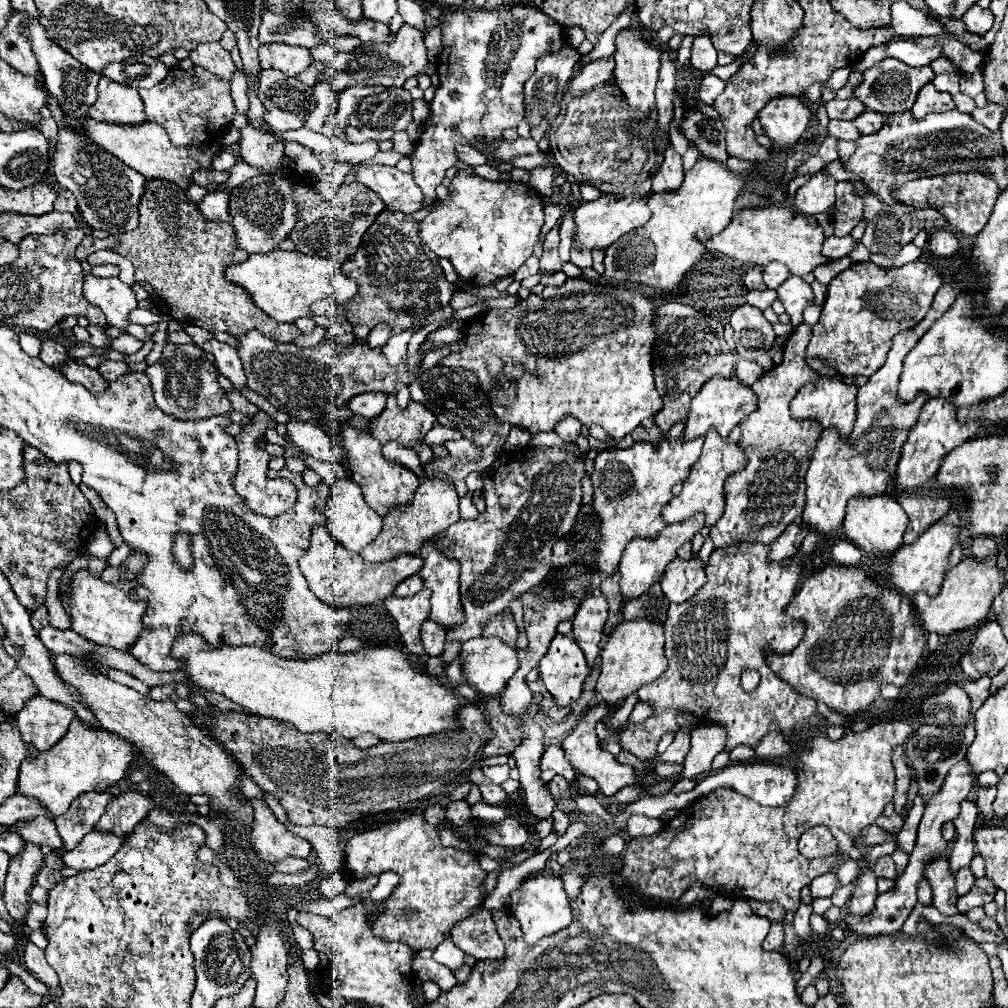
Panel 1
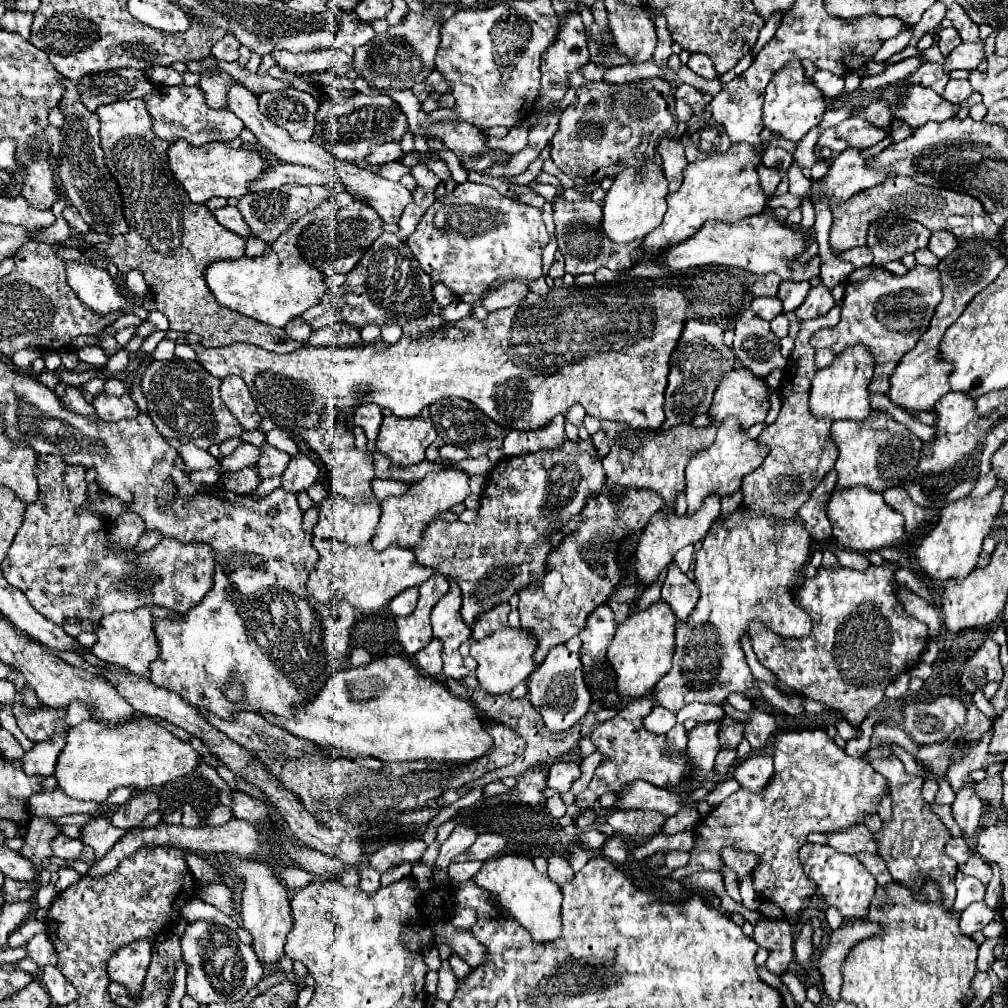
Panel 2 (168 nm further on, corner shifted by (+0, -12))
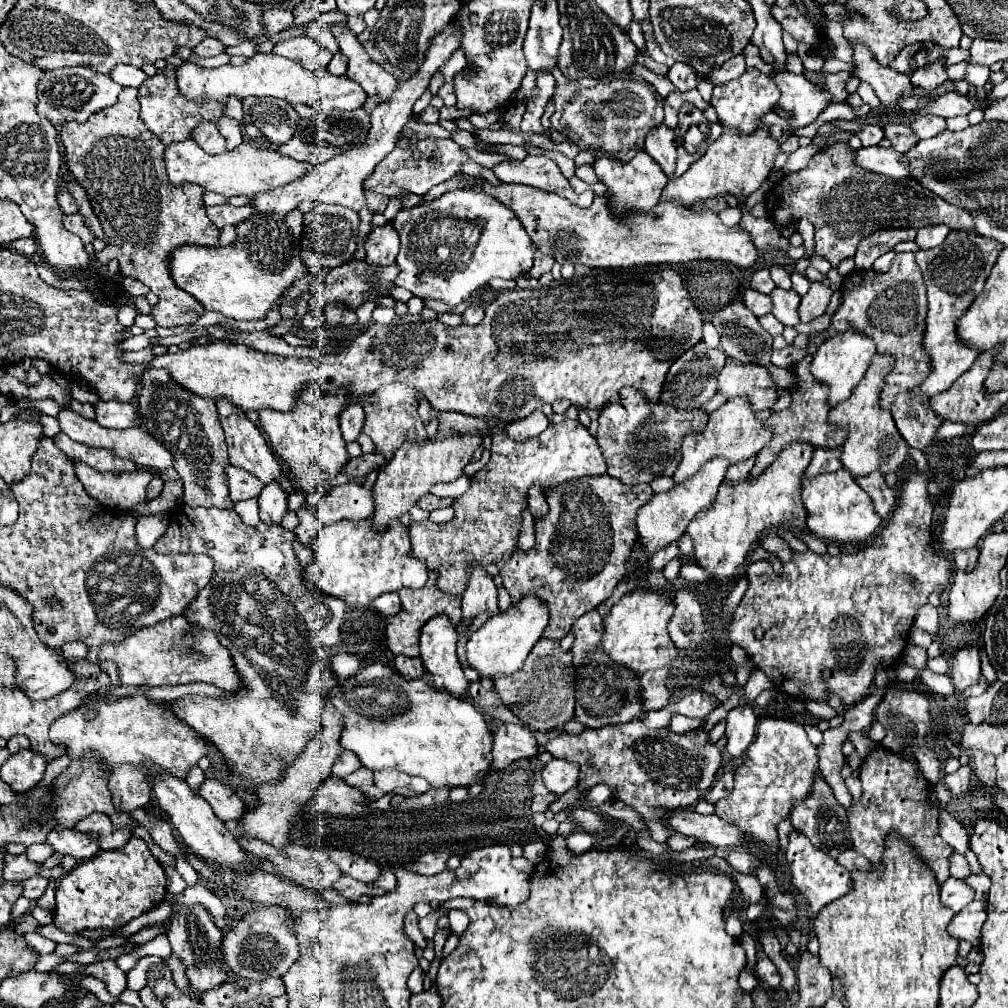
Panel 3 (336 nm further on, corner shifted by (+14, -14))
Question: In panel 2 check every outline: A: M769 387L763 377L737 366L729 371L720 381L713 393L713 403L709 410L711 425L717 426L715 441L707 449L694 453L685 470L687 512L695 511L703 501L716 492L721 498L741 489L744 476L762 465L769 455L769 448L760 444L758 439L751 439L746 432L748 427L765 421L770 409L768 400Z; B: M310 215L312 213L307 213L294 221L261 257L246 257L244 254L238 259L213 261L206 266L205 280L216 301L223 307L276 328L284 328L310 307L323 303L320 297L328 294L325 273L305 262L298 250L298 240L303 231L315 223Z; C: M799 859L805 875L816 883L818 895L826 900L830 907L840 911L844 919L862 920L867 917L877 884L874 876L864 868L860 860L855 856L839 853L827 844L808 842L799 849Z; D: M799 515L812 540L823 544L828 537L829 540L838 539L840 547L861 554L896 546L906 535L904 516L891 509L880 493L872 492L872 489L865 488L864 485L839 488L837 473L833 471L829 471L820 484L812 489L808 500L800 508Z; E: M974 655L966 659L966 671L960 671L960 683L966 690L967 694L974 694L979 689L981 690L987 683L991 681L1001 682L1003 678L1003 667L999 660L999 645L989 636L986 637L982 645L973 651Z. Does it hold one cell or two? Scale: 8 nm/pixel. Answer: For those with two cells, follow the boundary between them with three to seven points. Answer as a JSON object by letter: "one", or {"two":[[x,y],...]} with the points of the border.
{"A":{"two":[[717,426],[729,415],[733,415],[745,429]]},"B":"one","C":"one","D":{"two":[[837,487],[832,490],[826,504],[826,515],[831,524],[832,538]]},"E":"one"}

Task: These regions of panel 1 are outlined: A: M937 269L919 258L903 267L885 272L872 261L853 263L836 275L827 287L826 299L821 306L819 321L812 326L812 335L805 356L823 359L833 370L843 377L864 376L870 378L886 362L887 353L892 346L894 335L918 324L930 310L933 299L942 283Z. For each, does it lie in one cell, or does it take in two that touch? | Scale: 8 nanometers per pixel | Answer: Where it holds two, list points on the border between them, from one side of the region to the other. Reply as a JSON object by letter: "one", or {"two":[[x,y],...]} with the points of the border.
{"A":"one"}

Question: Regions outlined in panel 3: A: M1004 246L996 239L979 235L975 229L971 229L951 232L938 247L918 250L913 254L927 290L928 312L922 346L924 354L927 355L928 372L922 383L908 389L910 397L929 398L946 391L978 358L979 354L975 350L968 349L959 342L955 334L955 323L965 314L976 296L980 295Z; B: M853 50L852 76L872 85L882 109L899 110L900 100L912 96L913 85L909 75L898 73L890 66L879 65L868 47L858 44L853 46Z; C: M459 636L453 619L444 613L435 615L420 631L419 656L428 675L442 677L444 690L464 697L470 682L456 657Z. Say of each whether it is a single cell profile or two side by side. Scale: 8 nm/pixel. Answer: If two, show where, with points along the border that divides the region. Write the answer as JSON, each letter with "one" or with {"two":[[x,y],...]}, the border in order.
{"A":"one","B":"one","C":"one"}

